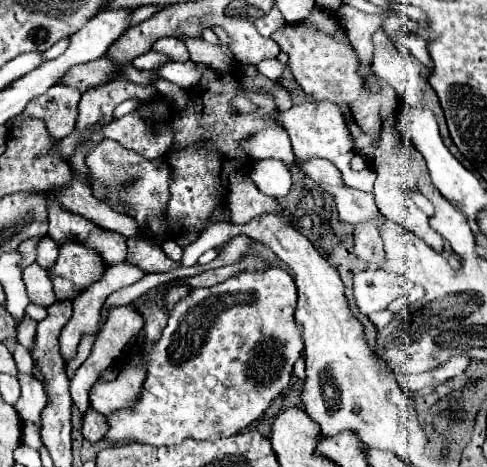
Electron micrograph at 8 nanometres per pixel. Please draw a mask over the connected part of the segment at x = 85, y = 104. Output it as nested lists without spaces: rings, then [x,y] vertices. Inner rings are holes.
[[[112,79],[112,83],[102,83],[100,87],[92,87],[92,91],[84,91],[78,105],[78,123],[76,129],[84,131],[94,123],[112,121],[112,111],[126,99],[152,99],[156,95],[154,87],[140,87],[128,83],[128,79]]]

